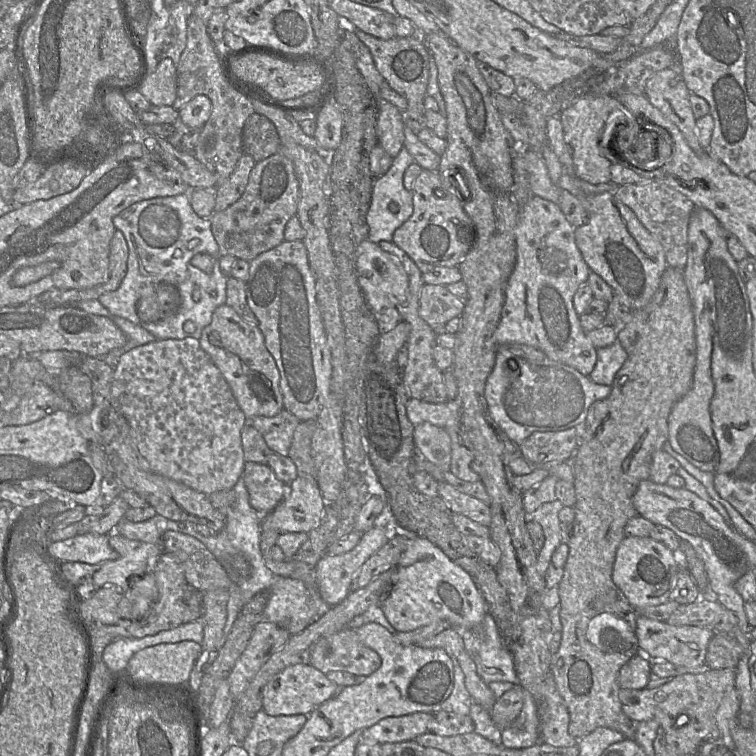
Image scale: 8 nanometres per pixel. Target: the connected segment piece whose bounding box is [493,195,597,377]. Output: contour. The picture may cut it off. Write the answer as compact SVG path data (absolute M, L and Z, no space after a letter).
M531 195L523 206L515 227L516 263L504 288L504 303L493 340L495 349L507 344L532 346L550 359L573 367L589 377L596 364L597 349L580 324L580 316L573 306L573 297L578 288L587 282L591 271L576 245L574 230L556 203Z

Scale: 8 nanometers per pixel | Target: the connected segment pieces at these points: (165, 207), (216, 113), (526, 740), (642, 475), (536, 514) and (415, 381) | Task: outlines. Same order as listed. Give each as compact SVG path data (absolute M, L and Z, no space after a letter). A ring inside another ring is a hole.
M180 194L136 202L116 215L113 224L116 230L124 234L129 249L124 278L117 289L102 294L98 299L69 304L111 319L125 334L126 343L122 347L96 358L114 367L121 355L156 339L191 337L199 340L203 328L210 324L214 310L226 302L227 277L221 272L218 259L215 260L213 270L209 274L191 264L191 259L200 253L219 258L219 247L211 231L210 219L198 216L187 195ZM159 282L167 282L177 287L181 297L180 307L176 313L160 321L143 322L136 312L139 291L144 286ZM194 289L199 289L199 301L192 298ZM187 321L194 323L193 332L185 332L183 329Z
M193 9L188 18L187 43L176 71L177 95L172 105L175 110L179 111L197 95L205 95L211 100L211 115L201 128L192 155L213 174L217 185L223 184L244 154L242 130L254 109L251 100L230 82L226 70L220 64L219 48L210 39L207 25L193 13Z
M523 688L523 706L517 718L501 730L502 746L529 748L540 742L540 716L533 696Z
M667 267L651 301L645 307L631 311L630 321L617 330L617 341L628 356L614 377L610 395L590 406L582 426L582 439L571 459L576 495L573 506L575 517L573 532L567 543L569 553L563 567L563 577L557 586L562 630L559 649L552 655L550 673L569 711L568 732L577 740L599 727L620 732L625 739L635 739L636 723L622 711L618 674L621 667L640 652L636 632L624 617L636 610L613 582L612 570L617 548L625 538L624 528L631 518L638 515L633 505L633 495L641 481L650 479L652 456L657 450L663 449L668 440L669 414L693 383L695 324L683 270ZM608 590L616 591L617 600L595 609L594 600Z
M558 501L547 502L539 506L533 513L526 513L526 523L536 522L541 525L545 536L545 542L537 554L537 569L544 575L551 563L551 558L557 547L562 543L560 536L559 511L564 505Z
M380 241L377 245L381 250L395 256L399 260L409 281L409 294L407 300L398 306L402 321L408 323L410 326L410 333L407 342L404 345L408 349L408 360L404 369L401 371L403 384L407 390L407 394L410 398L419 401L433 404L443 403L447 401L447 391L444 385L443 372L435 366L432 358L432 349L433 346L436 345L435 338L437 333L425 323L418 314L419 293L424 284L421 278L422 272L406 253L392 243L392 241Z

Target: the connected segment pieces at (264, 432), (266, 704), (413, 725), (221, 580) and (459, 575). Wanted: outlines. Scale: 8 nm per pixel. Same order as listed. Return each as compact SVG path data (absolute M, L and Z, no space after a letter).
M282 409L275 416L255 416L247 421L260 433L273 453L288 456L293 433L300 422L294 415Z
M295 664L276 674L263 688L262 710L270 716L310 714L316 707L332 698L340 687L311 664Z
M415 712L403 716L389 716L361 731L361 741L378 744L414 740L429 732L432 713Z
M167 530L162 535L162 546L163 552L177 556L183 564L186 581L195 589L204 592L231 586L222 563L194 537Z
M409 536L407 547L393 570L392 590L380 607L396 631L410 632L439 620L459 630L481 626L488 606L475 582L428 539Z

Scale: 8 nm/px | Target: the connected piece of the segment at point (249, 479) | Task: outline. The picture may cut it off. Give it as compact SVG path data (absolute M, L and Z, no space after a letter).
M245 462L241 477L249 494L252 508L266 516L286 495L286 487L267 464Z

